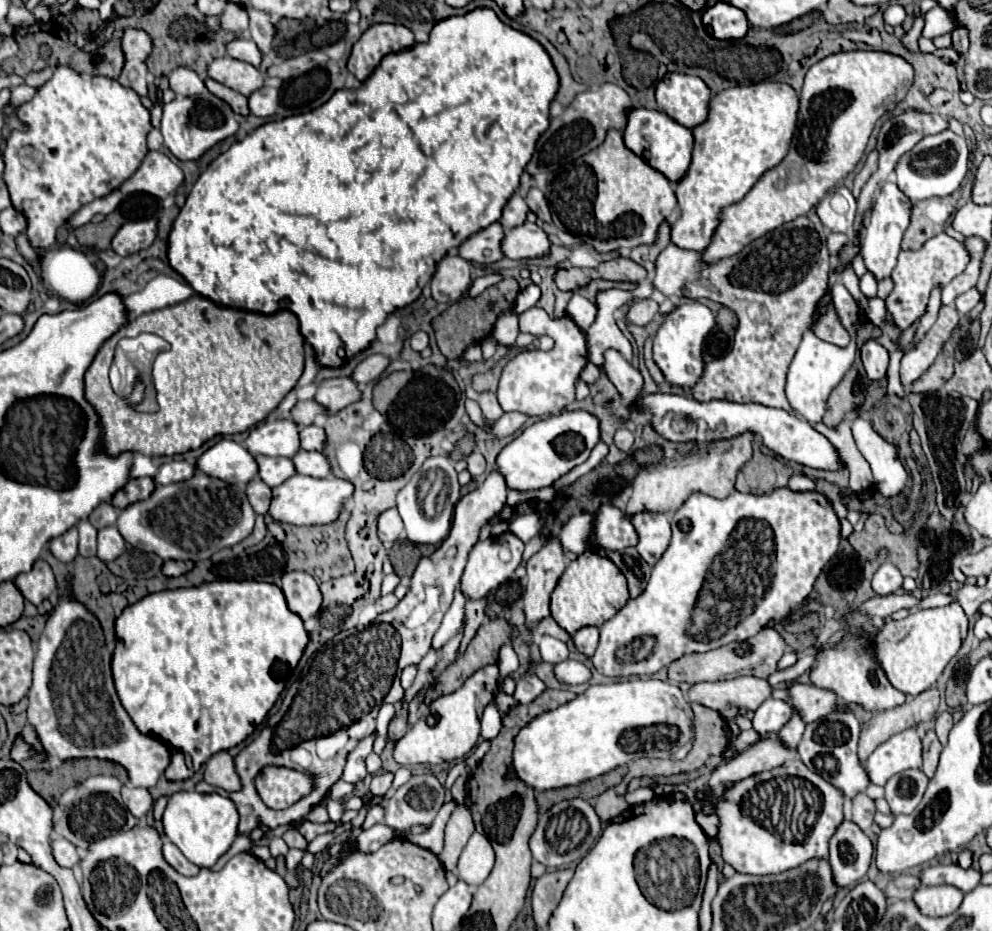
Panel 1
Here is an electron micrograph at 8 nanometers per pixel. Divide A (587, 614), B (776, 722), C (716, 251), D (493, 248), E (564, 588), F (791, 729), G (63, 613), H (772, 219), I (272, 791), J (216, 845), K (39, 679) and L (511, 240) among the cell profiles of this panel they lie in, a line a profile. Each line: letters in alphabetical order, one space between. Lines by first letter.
A E
B
C H
D
F
G K
I
J
L

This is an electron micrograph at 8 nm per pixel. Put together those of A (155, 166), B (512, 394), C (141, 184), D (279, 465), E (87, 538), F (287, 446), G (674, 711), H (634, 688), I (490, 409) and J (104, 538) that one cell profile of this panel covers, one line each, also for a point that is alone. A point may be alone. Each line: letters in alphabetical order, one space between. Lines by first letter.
A C
B
D
E
F
G H
I
J

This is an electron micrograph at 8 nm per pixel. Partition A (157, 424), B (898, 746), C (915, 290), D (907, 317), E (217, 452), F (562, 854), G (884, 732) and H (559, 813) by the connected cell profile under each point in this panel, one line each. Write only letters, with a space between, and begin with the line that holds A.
A
B
C D
E
F H
G

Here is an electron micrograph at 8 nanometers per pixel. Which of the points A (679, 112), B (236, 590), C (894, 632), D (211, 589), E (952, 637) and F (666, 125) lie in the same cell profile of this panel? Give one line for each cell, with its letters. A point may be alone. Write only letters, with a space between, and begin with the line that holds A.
A
B D
C E
F

